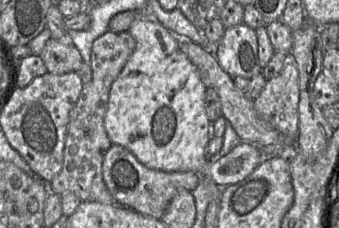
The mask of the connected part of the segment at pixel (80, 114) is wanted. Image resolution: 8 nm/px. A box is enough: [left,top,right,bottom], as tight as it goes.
[49,30,135,206]

